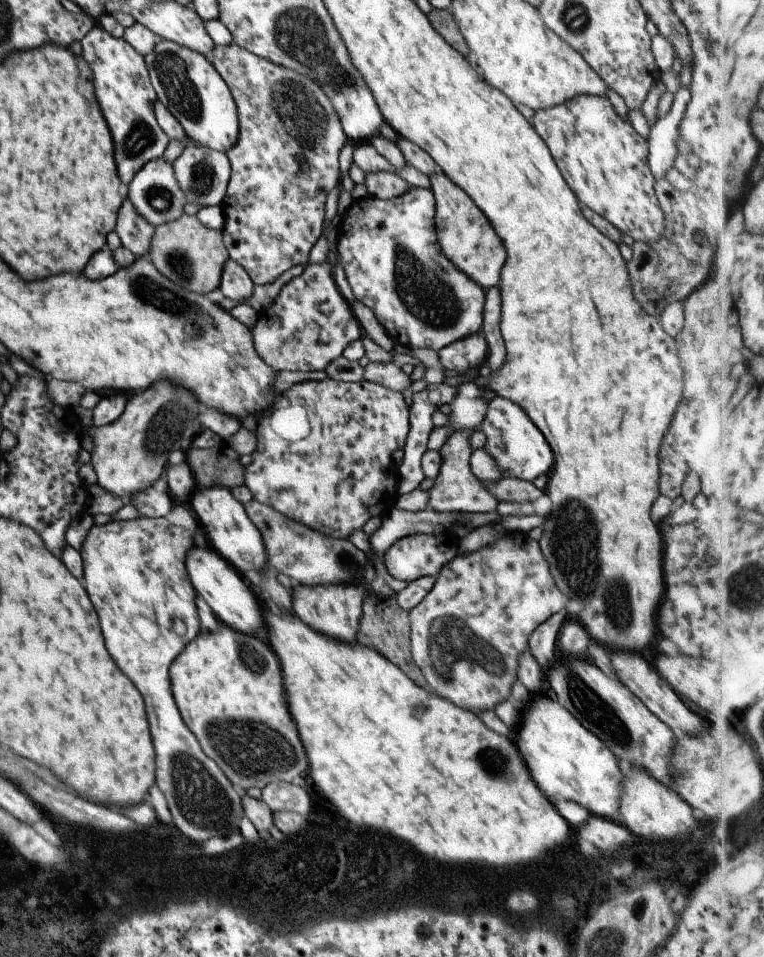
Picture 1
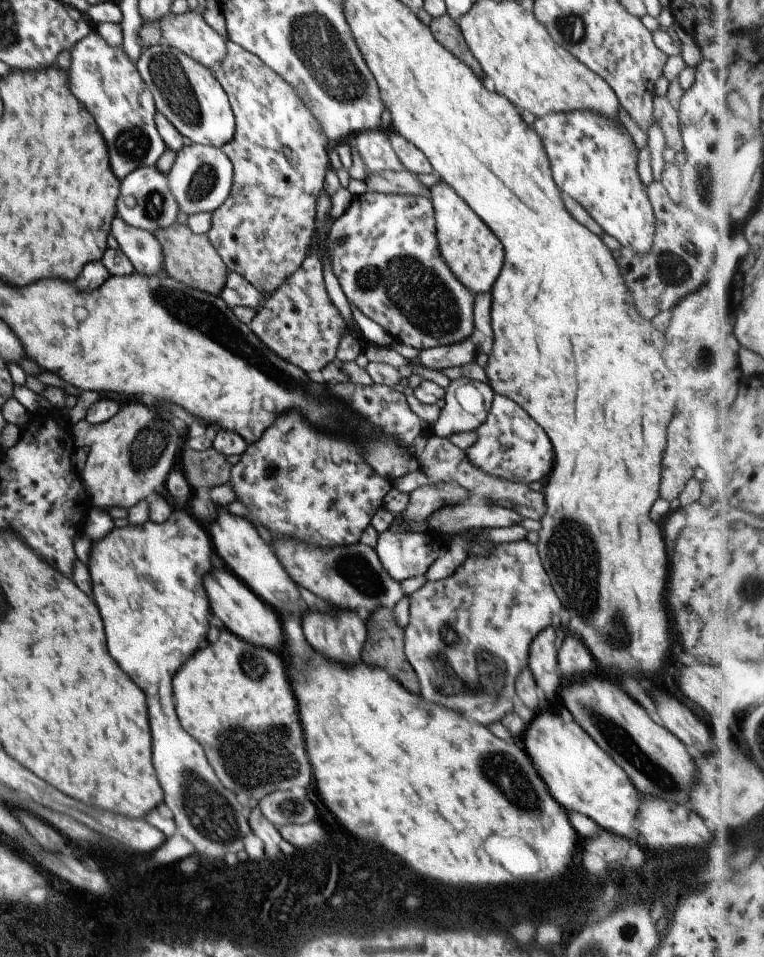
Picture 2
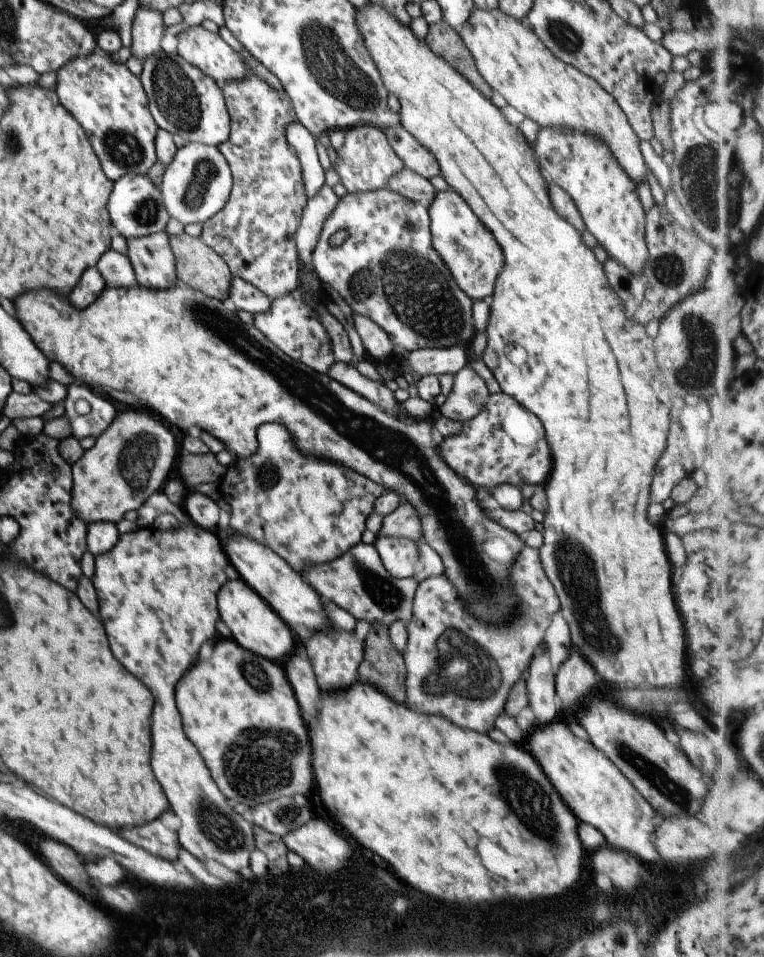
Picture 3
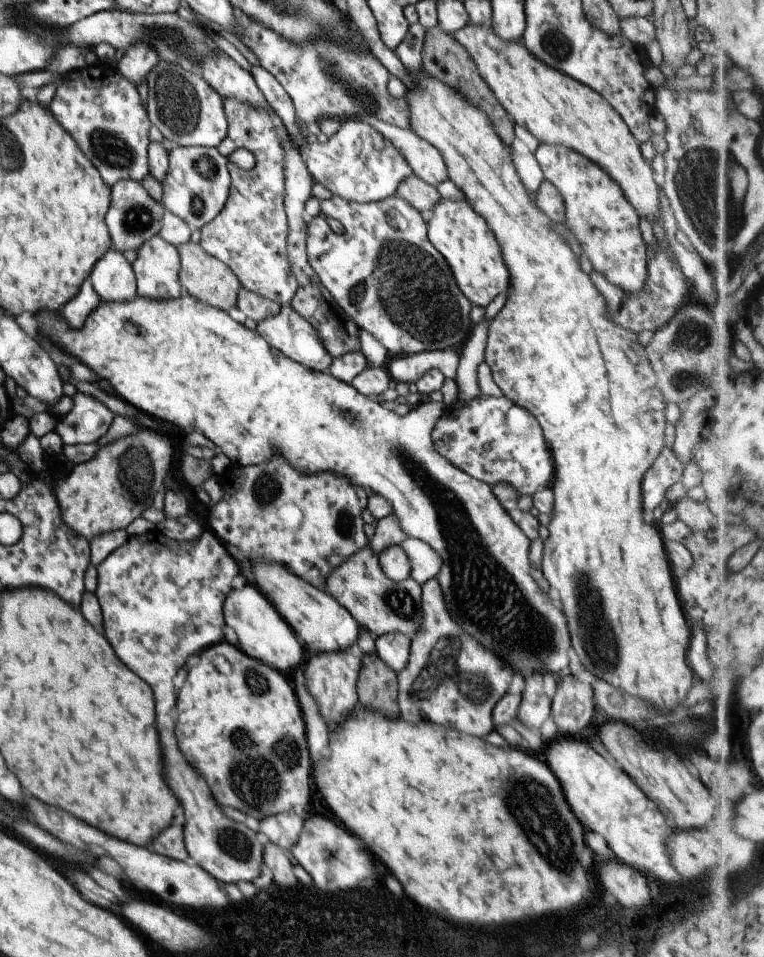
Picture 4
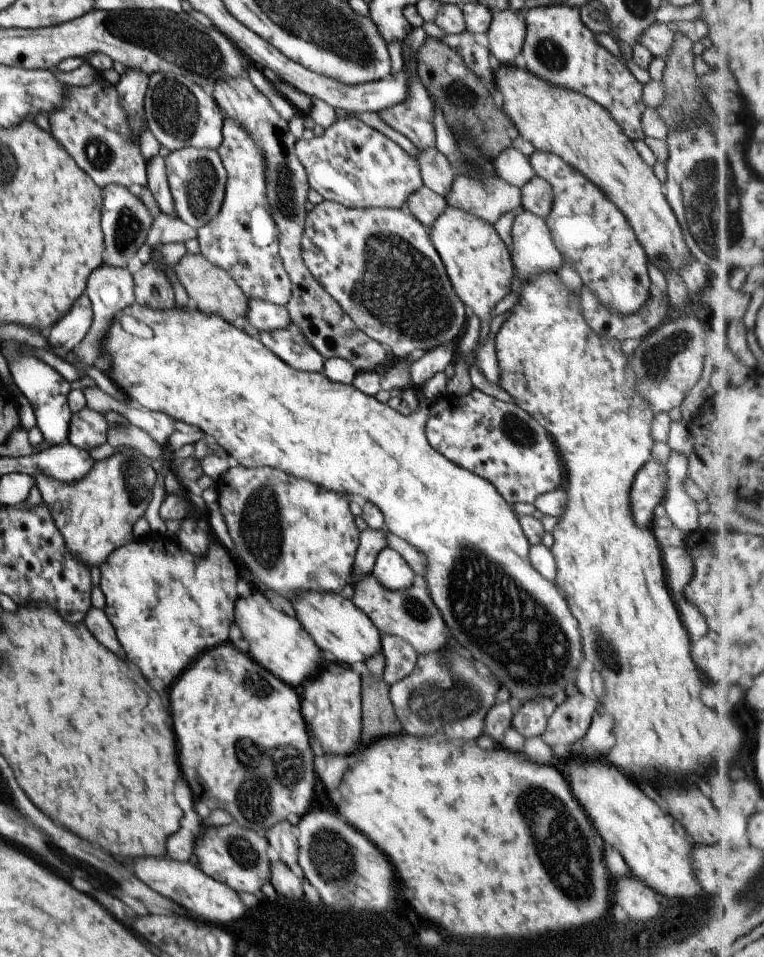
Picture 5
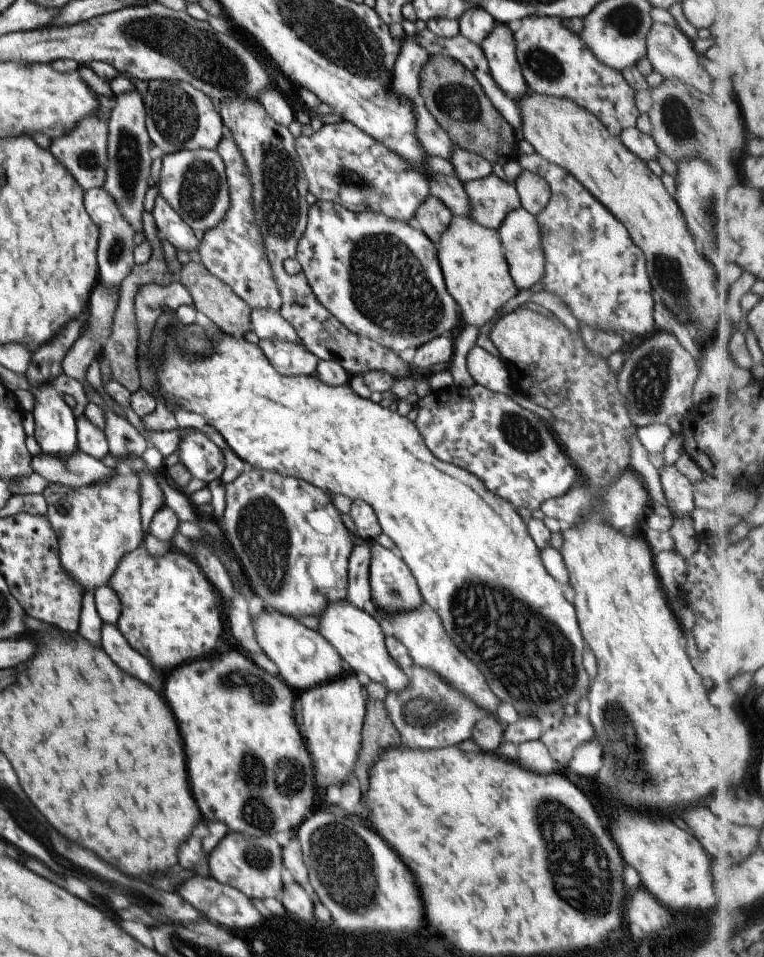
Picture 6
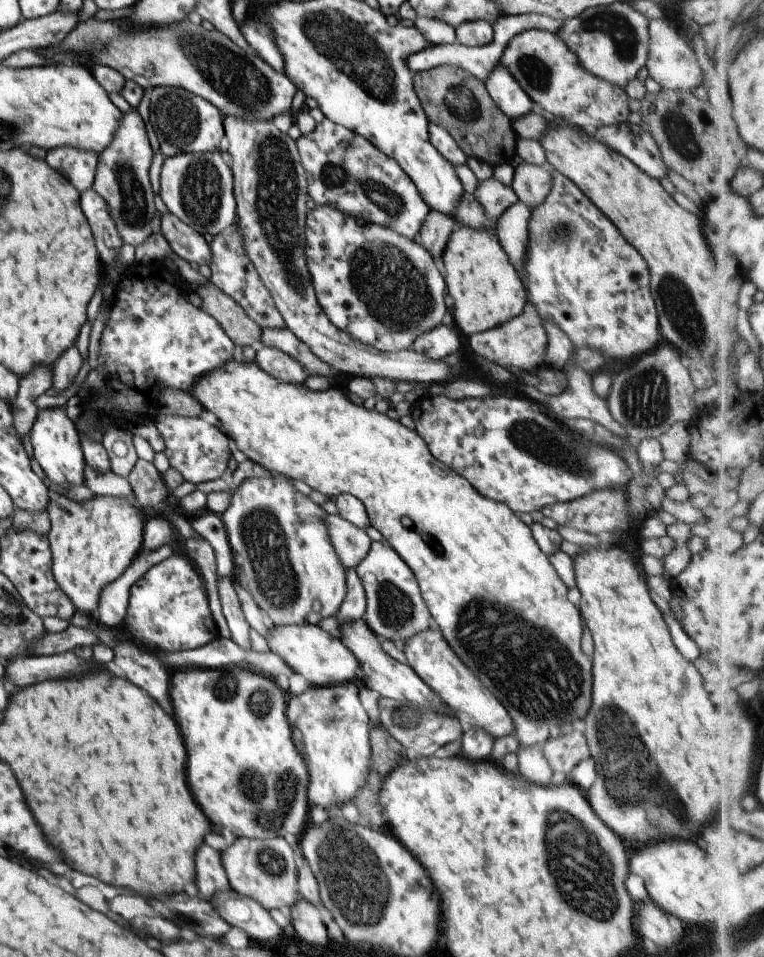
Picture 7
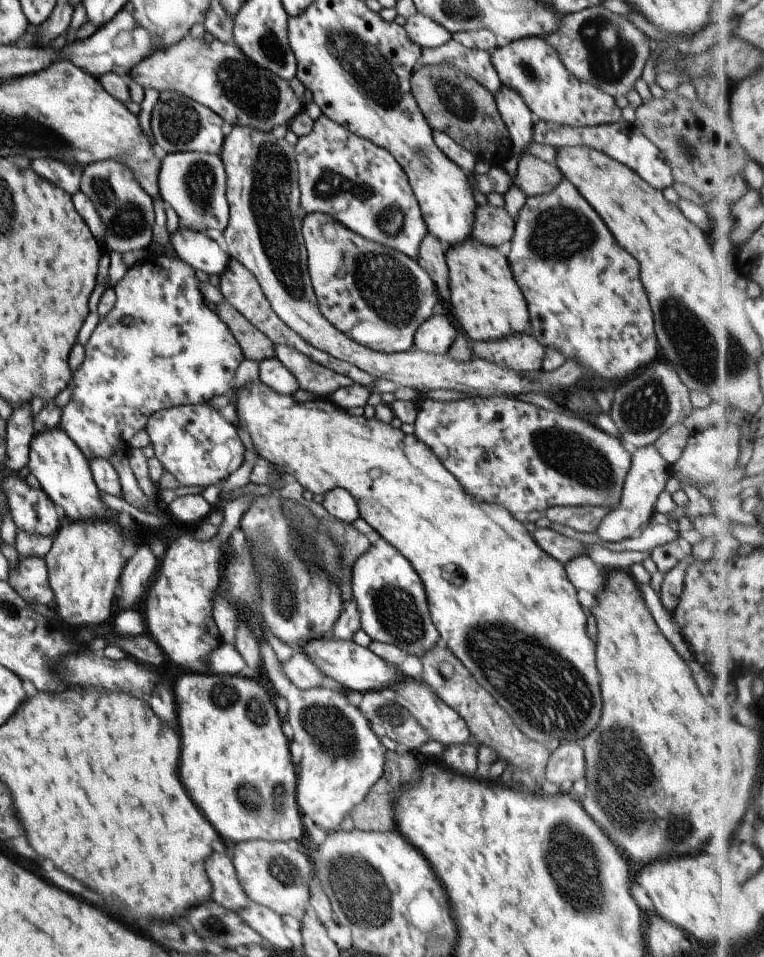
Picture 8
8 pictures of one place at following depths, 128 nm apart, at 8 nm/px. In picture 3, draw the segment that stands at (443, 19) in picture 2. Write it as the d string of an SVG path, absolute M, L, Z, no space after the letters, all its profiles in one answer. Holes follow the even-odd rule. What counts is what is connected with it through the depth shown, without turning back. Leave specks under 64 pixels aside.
M441 19L435 24L428 25L424 36L425 44L437 56L441 56L453 70L457 70L481 96L491 96L492 88L481 78L474 64L473 57L465 48L458 32L453 30L445 20Z

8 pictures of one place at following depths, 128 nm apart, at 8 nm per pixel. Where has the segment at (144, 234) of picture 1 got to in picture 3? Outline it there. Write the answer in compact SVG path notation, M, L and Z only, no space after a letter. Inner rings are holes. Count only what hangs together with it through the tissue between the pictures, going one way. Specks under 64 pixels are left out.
M156 232L123 240L136 284L151 290L167 290L177 281L175 259L167 234Z

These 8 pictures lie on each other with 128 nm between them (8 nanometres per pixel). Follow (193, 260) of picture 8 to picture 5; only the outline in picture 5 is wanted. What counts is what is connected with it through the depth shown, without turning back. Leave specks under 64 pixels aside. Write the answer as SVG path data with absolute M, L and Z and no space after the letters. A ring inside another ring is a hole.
M159 153L146 163L146 186L151 191L159 212L175 218L172 196L166 178L164 157Z

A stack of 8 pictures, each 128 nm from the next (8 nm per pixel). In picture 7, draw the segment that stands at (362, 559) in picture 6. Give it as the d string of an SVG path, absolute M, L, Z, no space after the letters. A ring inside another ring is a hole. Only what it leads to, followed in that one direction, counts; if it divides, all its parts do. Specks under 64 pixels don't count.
M355 568L345 570L345 574L346 593L341 606L334 614L337 623L363 619L364 605L366 604L363 586L361 586L361 580L357 578Z

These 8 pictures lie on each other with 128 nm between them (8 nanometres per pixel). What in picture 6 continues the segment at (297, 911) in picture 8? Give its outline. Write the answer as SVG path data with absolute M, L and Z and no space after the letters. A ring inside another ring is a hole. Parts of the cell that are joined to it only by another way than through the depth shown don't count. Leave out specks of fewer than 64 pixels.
M230 832L224 835L207 856L207 870L213 880L239 890L246 897L278 898L281 891L281 847L269 835L249 836Z

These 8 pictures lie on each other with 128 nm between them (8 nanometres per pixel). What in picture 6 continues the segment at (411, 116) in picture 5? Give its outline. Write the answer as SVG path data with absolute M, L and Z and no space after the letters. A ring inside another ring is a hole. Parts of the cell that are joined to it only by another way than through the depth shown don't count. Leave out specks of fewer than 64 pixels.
M416 100L411 104L415 114L415 138L421 144L423 152L431 156L440 156L445 160L451 158L454 144L445 131L433 120L425 105Z

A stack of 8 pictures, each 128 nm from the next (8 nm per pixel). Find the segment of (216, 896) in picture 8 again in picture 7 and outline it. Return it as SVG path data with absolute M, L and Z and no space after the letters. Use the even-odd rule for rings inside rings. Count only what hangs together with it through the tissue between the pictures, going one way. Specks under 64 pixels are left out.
M201 844L195 852L195 886L198 888L198 894L201 894L203 900L211 900L215 892L225 892L232 890L227 882L225 870L221 866L219 853L205 844Z

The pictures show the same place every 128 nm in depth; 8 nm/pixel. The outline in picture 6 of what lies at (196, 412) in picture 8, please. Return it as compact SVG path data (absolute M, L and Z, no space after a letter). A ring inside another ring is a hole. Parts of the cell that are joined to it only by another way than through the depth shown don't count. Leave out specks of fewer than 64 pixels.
M189 428L181 436L175 454L191 478L206 483L219 479L225 468L220 448L199 430Z

